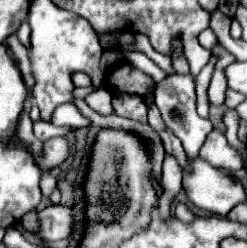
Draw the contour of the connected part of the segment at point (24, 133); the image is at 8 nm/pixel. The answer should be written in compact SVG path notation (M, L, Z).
M28 93L28 98L24 104L24 110L22 110L22 116L20 116L20 122L18 122L18 138L28 142L32 146L32 154L34 156L40 156L42 152L42 142L32 134L32 120L30 120L30 110L32 107L32 94Z

